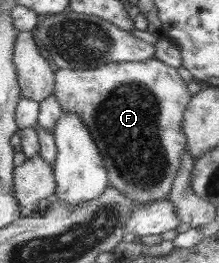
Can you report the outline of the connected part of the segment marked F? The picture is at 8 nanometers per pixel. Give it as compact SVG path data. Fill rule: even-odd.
M156 58L107 62L95 69L57 68L53 72L53 81L51 94L55 96L61 111L74 111L87 126L91 141L103 160L108 185L139 205L166 198L186 147L182 115L191 96L176 69Z

